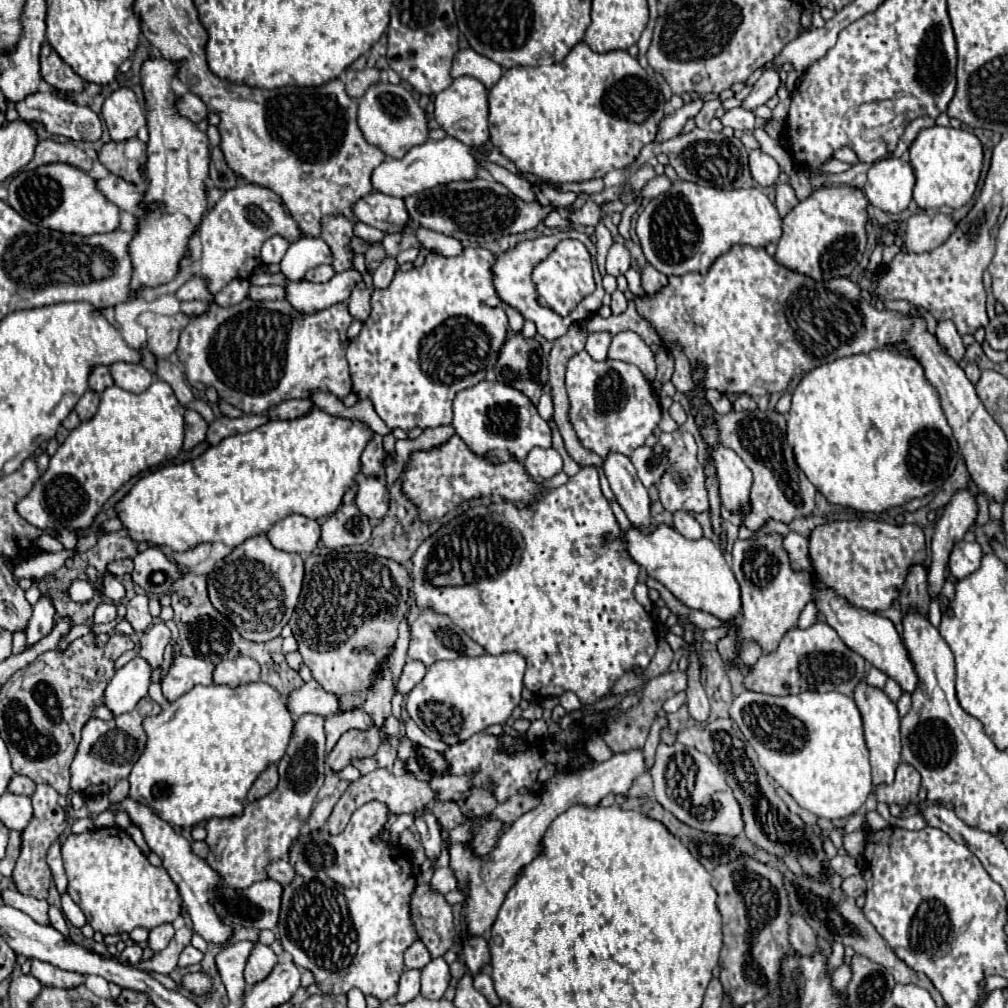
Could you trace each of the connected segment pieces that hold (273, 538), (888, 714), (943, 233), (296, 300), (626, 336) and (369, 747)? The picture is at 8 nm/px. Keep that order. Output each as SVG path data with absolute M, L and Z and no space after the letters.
M287 515L283 521L275 523L267 533L273 547L289 553L309 555L321 537L321 527L317 521L303 515Z
M861 681L855 689L855 703L863 717L865 727L865 743L871 753L871 767L873 767L873 783L875 787L881 783L893 783L895 769L901 761L901 737L899 737L899 713L895 703L875 687L869 687L865 681Z
M921 211L903 223L903 245L911 253L933 251L951 235L953 229L955 223L949 215L941 211Z
M351 267L341 273L335 273L327 283L309 283L309 281L289 281L287 283L287 301L301 313L313 313L327 309L335 303L347 301L353 287L363 281L363 275Z
M621 331L621 333L613 335L607 357L631 363L631 365L639 367L649 381L655 379L655 355L645 345L645 341L633 331Z
M373 725L367 731L349 729L341 735L335 749L327 757L327 765L333 771L341 771L353 757L371 757L379 747L379 739L379 731Z

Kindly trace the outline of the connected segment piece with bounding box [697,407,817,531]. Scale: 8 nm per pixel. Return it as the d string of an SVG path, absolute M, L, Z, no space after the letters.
M703 407L697 423L703 425L705 417L713 417L719 425L721 445L733 449L743 463L753 471L751 487L751 513L743 519L743 525L751 531L759 531L769 519L791 523L797 517L809 517L815 507L815 485L799 471L793 451L785 439L785 419L777 411L741 411L719 415L711 407Z

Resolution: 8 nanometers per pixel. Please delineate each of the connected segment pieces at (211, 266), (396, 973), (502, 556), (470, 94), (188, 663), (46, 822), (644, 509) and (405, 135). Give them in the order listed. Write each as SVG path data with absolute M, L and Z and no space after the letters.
M243 183L231 191L225 191L201 221L201 277L209 281L209 291L215 295L233 279L249 279L251 271L263 264L260 257L263 241L273 235L281 235L289 243L303 237L297 221L289 215L277 193L255 183Z
M371 801L351 815L343 833L333 837L327 829L321 829L309 835L309 845L307 839L299 837L291 847L291 865L295 867L297 877L291 885L283 887L277 935L283 949L293 955L293 961L303 969L313 971L317 987L327 995L345 995L349 989L357 987L365 995L377 999L395 997L403 973L403 951L419 939L409 921L409 901L415 889L411 861L405 859L403 867L401 849L397 851L397 847L389 843L373 843L373 835L381 833L387 817L387 807L379 801Z
M583 467L577 475L569 479L567 485L551 489L543 495L541 501L535 501L531 507L517 509L509 501L495 501L487 509L485 507L473 507L467 513L451 519L445 523L437 533L433 533L429 539L425 539L419 549L415 551L411 559L411 577L413 577L413 593L415 593L415 603L419 609L431 609L443 615L449 615L457 627L461 627L475 643L487 649L491 655L501 655L501 653L519 653L527 661L527 671L525 671L525 687L537 695L537 697L557 697L563 691L573 691L577 693L579 701L583 705L593 705L607 697L619 677L623 677L625 671L631 667L647 667L649 661L653 659L657 651L657 629L655 621L645 613L645 609L635 601L633 587L637 583L639 567L629 559L625 553L625 545L619 539L619 525L609 509L609 501L601 493L599 487L599 475L595 467Z
M461 77L455 79L445 91L441 91L435 97L435 121L447 135L461 139L461 143L469 147L479 147L485 141L489 141L489 127L487 127L487 115L489 115L489 105L487 105L487 89L481 81L473 77Z
M177 655L173 659L173 665L169 667L169 673L161 681L163 697L169 703L173 703L195 685L211 685L211 673L213 673L213 663L207 663L197 657Z
M45 783L37 785L31 799L33 799L33 809L35 809L33 819L29 821L25 831L21 831L21 853L11 877L19 893L31 895L35 899L47 899L47 889L53 883L53 875L45 857L47 857L49 847L59 839L59 835L65 829L65 809L61 807L61 795L51 785L45 785Z
M609 453L603 459L603 473L629 521L643 531L651 531L651 499L641 479L637 479L637 471L631 459L621 453Z
M387 79L371 85L369 91L365 91L365 95L359 99L357 125L371 145L379 147L385 155L395 159L401 159L411 147L425 143L429 131L425 113L413 95L403 85L391 85Z

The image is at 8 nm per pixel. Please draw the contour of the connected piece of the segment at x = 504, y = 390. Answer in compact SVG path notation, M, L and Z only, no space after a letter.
M481 381L473 387L467 387L465 391L459 391L453 399L451 427L471 447L471 451L475 451L477 455L491 455L495 459L493 463L507 461L509 457L523 461L533 447L543 447L543 449L551 447L551 427L545 419L539 417L537 407L529 401L529 397L525 393L521 393L513 387L505 387L505 383L501 383L501 381Z

